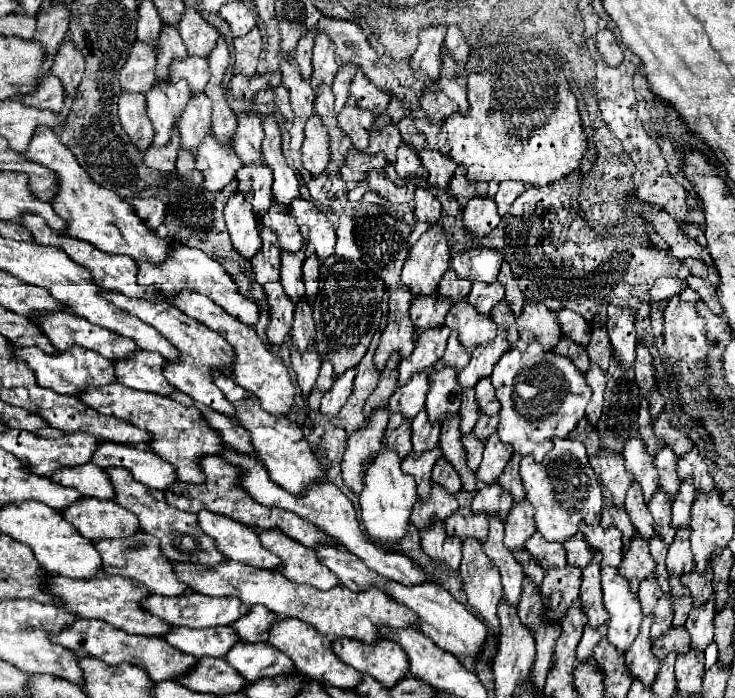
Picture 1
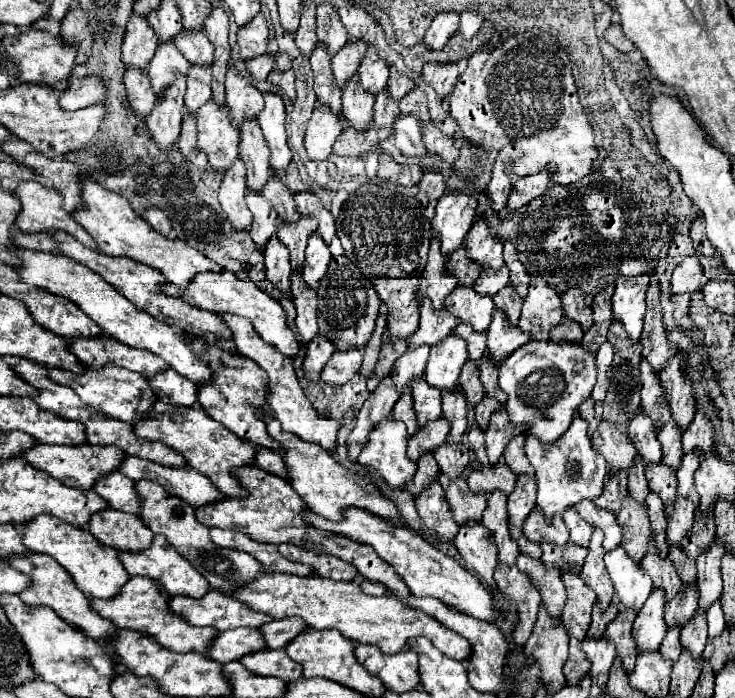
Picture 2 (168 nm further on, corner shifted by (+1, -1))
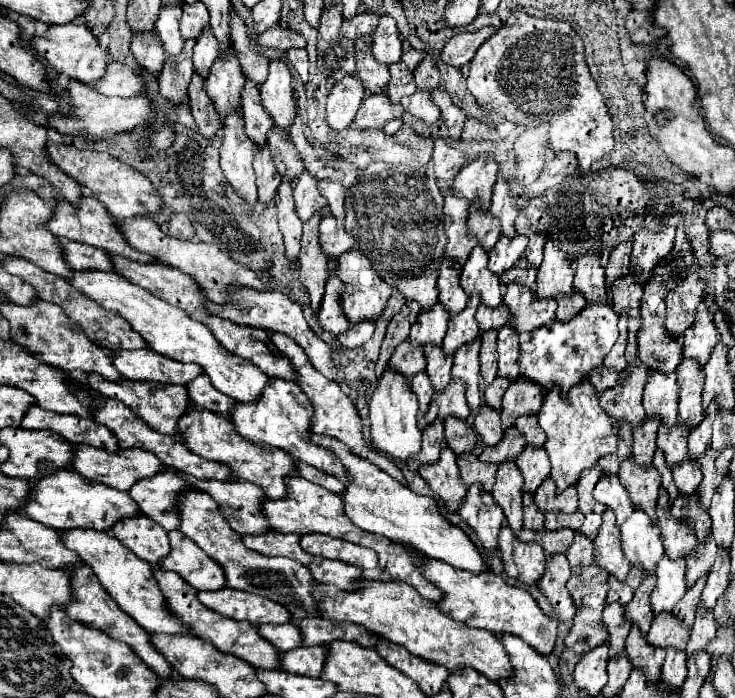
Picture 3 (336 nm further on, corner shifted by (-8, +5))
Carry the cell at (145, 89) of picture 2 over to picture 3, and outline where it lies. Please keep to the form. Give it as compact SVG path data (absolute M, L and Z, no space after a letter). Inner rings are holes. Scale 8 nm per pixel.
M153 34L133 36L131 52L135 56L135 62L141 68L145 68L149 74L153 74L155 78L161 74L161 68L165 64L165 52L163 52L157 36L153 36Z

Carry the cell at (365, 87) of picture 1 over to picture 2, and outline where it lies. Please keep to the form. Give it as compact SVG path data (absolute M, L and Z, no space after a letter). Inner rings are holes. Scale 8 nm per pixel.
M374 46L368 48L368 52L358 68L358 76L360 76L360 84L364 84L364 88L368 88L368 92L372 92L372 94L378 94L380 88L386 86L388 64L380 58L380 54Z

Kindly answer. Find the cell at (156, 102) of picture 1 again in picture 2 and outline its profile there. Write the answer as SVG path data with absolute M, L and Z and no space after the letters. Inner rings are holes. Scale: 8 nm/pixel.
M172 40L158 44L156 54L150 62L150 66L146 68L146 74L152 80L152 88L156 94L162 92L162 88L168 88L168 84L172 84L172 80L176 80L176 74L184 74L188 72L190 62L180 54L180 50L172 44Z

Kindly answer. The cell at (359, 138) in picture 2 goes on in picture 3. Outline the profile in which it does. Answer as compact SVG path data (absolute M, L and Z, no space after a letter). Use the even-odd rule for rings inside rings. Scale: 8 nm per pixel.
M387 94L367 96L361 102L361 108L357 110L355 120L351 122L351 128L357 128L357 130L379 130L389 120L395 120L395 118L401 118L401 116L403 116L403 108L399 104L391 104Z

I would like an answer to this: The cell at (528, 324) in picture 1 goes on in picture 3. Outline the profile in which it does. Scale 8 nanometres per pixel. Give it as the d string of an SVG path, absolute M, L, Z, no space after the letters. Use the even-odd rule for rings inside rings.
M551 240L545 244L545 256L537 270L537 298L557 298L557 294L573 294L573 274L569 260Z

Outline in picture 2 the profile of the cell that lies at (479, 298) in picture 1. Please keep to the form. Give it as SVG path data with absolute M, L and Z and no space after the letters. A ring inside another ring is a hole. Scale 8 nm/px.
M504 264L500 270L482 270L474 282L474 288L484 296L494 296L506 284L508 284L508 266Z

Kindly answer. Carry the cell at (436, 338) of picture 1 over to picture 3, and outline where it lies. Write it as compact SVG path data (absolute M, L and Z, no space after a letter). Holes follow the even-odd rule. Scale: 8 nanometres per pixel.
M445 258L441 262L439 278L437 278L437 290L439 290L439 302L445 306L449 316L459 314L467 306L467 300L469 300L469 296L461 290L459 274L461 274L461 270L453 268L449 264L449 258Z

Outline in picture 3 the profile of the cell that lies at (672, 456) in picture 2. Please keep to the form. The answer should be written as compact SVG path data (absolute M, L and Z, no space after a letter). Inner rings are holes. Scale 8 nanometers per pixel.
M681 360L677 366L679 380L679 420L691 430L701 416L701 392L703 392L703 372L695 360Z

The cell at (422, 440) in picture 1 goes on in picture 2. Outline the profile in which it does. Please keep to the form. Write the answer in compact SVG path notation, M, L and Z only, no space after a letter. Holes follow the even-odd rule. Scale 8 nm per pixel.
M424 378L412 380L412 396L414 396L414 410L418 416L418 426L424 426L428 420L436 420L442 414L440 390L432 388Z

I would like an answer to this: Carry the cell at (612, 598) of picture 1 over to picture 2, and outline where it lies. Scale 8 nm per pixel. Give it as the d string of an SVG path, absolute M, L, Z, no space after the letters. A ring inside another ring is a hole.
M622 546L606 552L604 562L614 582L618 600L626 608L640 610L652 592L652 578L648 576L648 572L644 572L644 568L634 562Z

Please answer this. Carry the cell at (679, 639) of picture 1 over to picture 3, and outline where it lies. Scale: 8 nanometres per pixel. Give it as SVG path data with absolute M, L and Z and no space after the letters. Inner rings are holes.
M713 536L695 548L695 554L687 558L687 572L685 572L685 582L687 588L691 588L699 578L707 576L709 570L713 570L713 558L717 556L717 546L713 542Z

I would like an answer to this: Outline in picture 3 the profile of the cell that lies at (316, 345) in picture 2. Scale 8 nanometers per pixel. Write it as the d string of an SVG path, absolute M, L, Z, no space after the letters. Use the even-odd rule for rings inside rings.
M331 272L327 278L327 290L325 290L325 298L321 302L321 312L319 312L319 326L323 330L327 330L329 334L333 334L335 338L339 334L343 334L343 330L349 330L349 320L345 318L341 304L339 304L339 296L343 292L343 284L341 280Z

